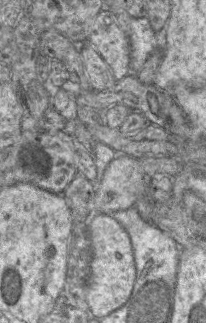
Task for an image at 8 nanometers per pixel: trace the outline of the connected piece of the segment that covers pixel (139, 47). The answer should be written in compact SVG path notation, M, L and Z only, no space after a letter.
M147 17L130 18L130 74L137 75L149 55L157 49L157 33Z

